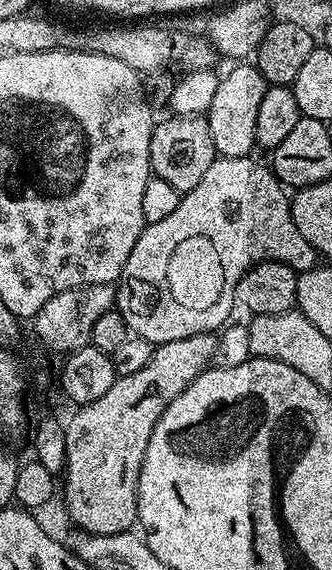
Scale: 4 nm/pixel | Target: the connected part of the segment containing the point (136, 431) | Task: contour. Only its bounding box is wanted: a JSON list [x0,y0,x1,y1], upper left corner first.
[64,333,216,535]

